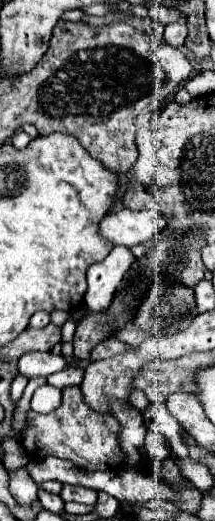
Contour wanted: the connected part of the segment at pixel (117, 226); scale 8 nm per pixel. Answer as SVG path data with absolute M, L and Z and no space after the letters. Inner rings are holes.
M121 209L117 213L109 213L101 221L101 235L113 241L113 245L133 247L151 239L165 227L167 219L159 209Z

